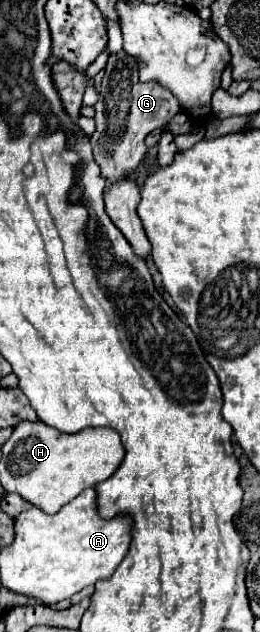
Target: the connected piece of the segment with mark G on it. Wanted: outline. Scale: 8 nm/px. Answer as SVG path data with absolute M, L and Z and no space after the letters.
M126 51L112 53L108 57L100 99L96 103L96 133L90 137L94 159L102 169L102 175L108 181L122 179L134 171L144 159L148 147L144 145L144 137L154 129L164 127L174 113L180 111L178 99L156 81L140 83L138 79L138 61L132 59Z

